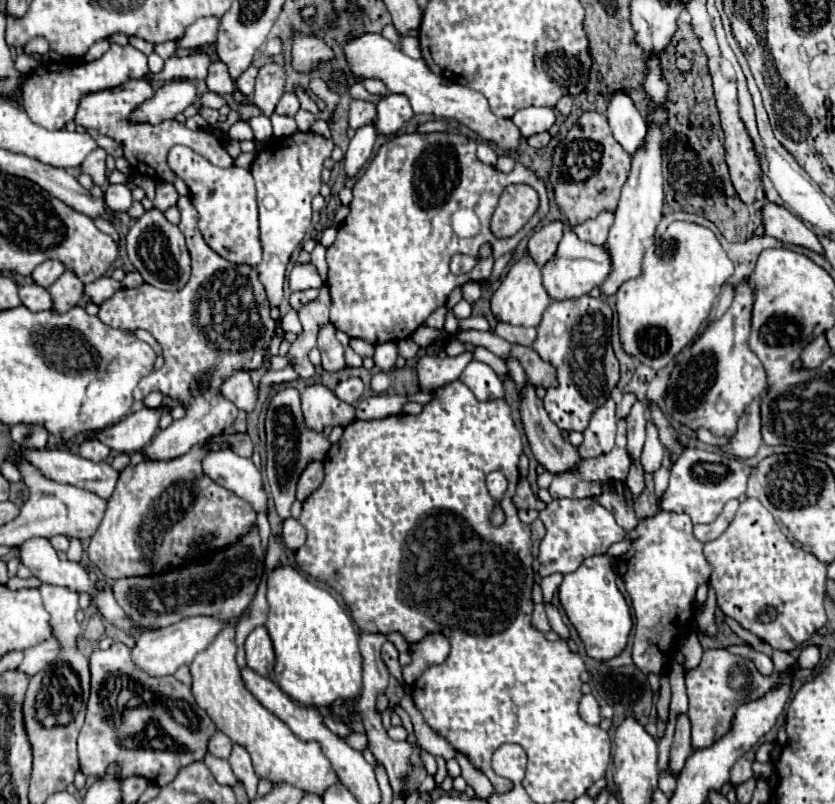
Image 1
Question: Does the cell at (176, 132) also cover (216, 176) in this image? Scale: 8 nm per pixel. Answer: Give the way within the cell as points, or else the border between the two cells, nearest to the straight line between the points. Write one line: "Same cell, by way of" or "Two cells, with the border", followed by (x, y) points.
Two cells, with the border (167, 163), (167, 156), (171, 148), (176, 145), (185, 145), (197, 154), (203, 155), (216, 167), (228, 168), (235, 164)

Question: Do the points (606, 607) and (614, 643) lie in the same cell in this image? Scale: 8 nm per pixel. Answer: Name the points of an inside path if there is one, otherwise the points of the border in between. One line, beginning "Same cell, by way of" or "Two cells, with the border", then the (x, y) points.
Same cell, by way of (616, 625)

